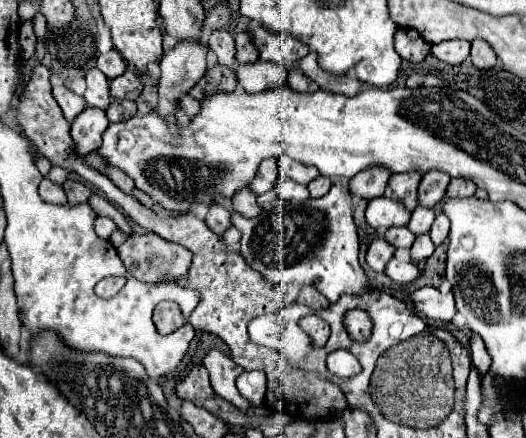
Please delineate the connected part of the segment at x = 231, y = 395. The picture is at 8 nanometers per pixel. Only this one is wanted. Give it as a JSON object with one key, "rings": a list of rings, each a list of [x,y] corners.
{"rings":[[[209,351],[203,359],[203,365],[209,371],[211,387],[215,389],[215,393],[225,401],[229,401],[231,405],[235,405],[239,411],[249,411],[251,403],[243,399],[235,387],[235,379],[243,373],[243,369],[235,365],[235,361],[221,351]]]}

